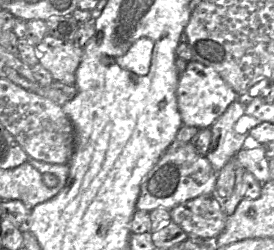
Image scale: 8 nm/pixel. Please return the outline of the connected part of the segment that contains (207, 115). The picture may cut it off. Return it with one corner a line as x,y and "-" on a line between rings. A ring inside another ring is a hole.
192,59
186,70
179,76
177,105
183,125
200,129
210,129
227,107
238,99
234,90
212,68

